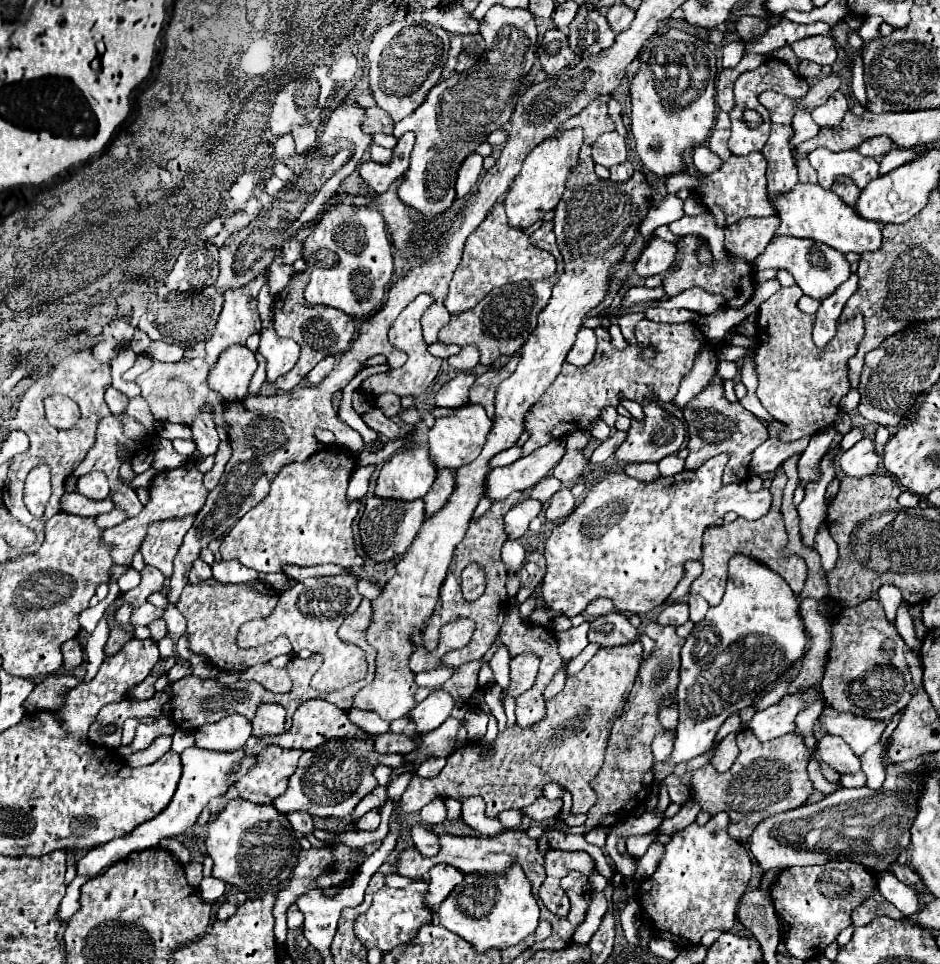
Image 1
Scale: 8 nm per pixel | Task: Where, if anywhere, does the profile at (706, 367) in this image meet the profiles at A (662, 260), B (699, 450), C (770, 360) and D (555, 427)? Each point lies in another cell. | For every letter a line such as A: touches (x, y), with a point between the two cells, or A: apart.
A: apart
B: touches (696, 395)
C: apart
D: touches (689, 372)

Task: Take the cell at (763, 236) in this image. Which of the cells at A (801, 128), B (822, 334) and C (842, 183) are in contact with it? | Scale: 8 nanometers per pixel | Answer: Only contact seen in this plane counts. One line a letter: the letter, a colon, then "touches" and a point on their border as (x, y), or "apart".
A: apart
B: apart
C: apart

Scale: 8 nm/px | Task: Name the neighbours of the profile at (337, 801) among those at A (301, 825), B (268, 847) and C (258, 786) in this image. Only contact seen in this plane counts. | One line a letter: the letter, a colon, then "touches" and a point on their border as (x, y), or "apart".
A: touches (301, 811)
B: touches (278, 810)
C: touches (289, 778)

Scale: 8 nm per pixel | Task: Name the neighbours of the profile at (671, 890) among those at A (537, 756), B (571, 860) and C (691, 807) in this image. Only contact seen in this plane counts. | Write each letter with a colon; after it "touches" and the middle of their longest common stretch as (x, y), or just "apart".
A: apart
B: apart
C: touches (683, 828)

